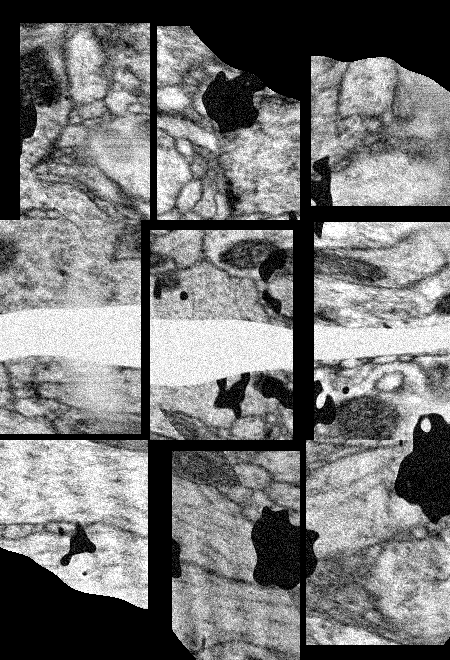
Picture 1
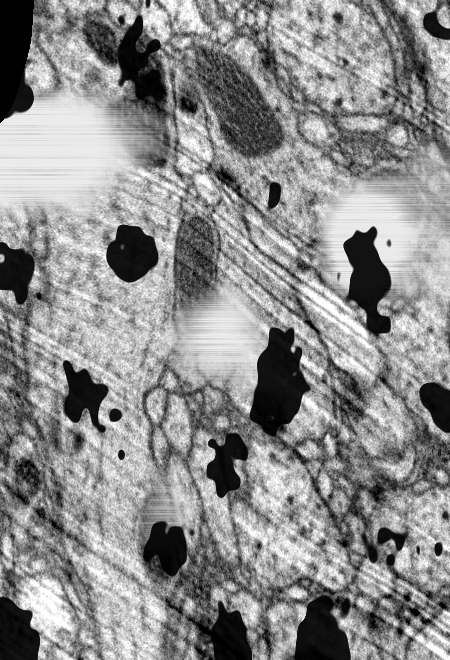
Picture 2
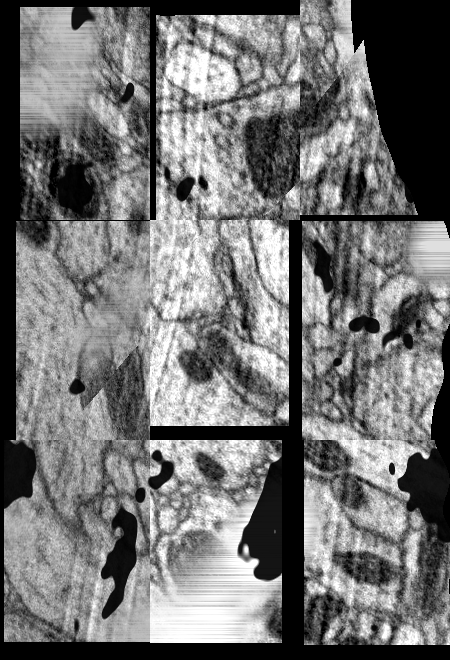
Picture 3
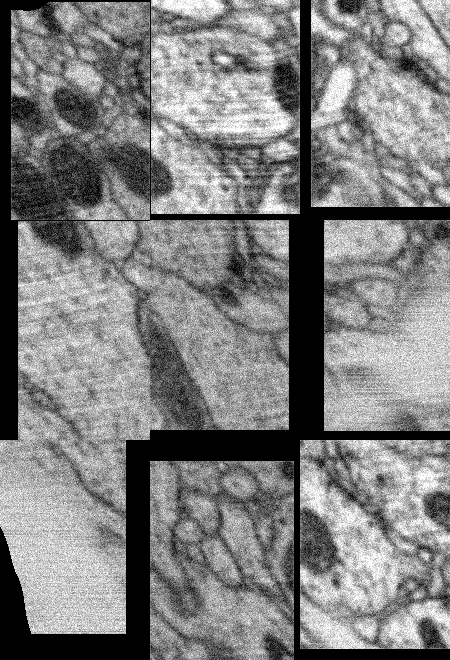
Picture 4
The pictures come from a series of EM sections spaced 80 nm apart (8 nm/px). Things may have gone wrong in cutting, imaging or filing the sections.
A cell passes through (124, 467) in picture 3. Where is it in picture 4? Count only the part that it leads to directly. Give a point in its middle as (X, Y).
(204, 511)

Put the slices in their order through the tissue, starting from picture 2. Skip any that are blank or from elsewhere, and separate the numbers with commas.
2, 4, 1, 3

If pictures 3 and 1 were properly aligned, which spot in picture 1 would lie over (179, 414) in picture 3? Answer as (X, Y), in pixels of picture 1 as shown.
(201, 314)

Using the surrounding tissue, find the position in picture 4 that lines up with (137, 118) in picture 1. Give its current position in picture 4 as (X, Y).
(355, 164)

